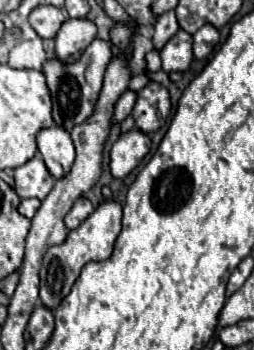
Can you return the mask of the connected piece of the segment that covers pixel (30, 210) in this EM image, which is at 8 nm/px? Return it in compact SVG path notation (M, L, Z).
M37 198L21 200L21 204L19 204L19 212L21 212L23 216L27 216L27 218L33 218L35 212L39 210L39 206L41 206L41 200L37 200Z

